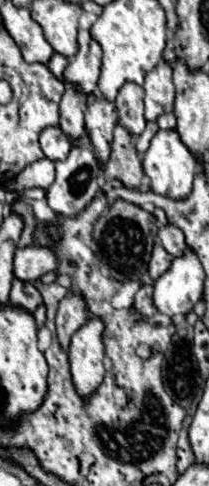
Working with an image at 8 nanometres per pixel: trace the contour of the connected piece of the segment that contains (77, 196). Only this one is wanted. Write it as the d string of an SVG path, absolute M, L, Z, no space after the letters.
M72 147L66 161L56 161L56 179L46 189L46 201L48 201L50 209L64 217L72 217L72 215L78 215L80 211L84 211L94 201L94 197L100 189L98 173L100 173L100 167L96 163L94 153L84 147Z

